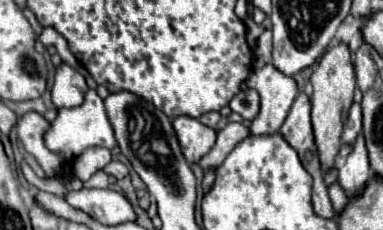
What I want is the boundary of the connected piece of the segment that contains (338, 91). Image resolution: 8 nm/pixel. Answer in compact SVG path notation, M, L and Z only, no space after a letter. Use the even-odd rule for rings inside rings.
M337 43L325 51L325 55L319 59L311 75L311 85L313 85L311 119L313 119L315 143L319 149L319 159L321 159L323 169L329 169L333 167L333 159L339 153L343 123L347 119L349 107L353 103L353 91L355 91L355 71L351 63L351 51L345 43Z

